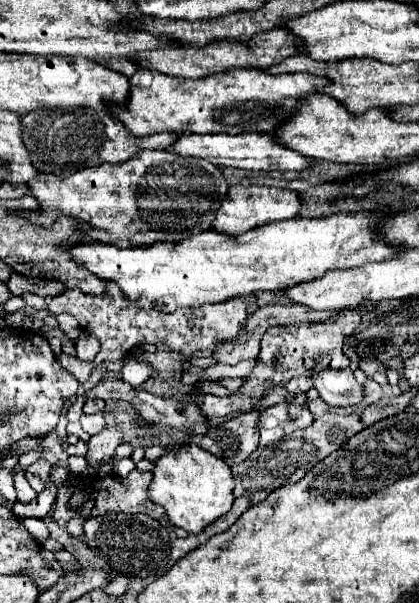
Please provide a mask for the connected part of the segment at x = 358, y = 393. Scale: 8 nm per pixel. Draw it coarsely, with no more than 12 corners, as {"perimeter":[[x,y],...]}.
{"perimeter":[[351,369],[317,373],[313,385],[331,407],[359,405],[363,385]]}

